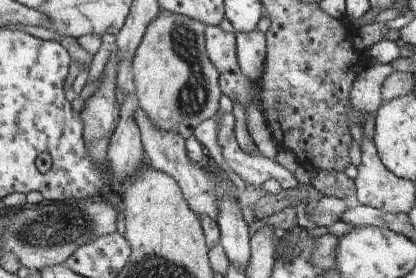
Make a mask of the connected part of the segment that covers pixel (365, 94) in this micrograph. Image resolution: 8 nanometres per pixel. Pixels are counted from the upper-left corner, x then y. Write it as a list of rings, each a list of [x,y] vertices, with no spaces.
[[[371,63],[366,71],[356,77],[352,85],[352,101],[350,105],[358,111],[365,112],[367,107],[374,108],[377,104],[376,97],[382,93],[382,84],[395,70],[390,64]]]

